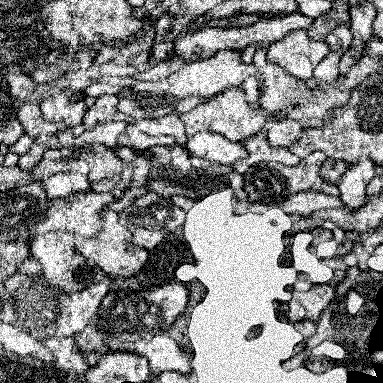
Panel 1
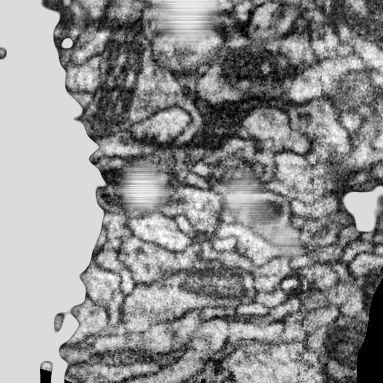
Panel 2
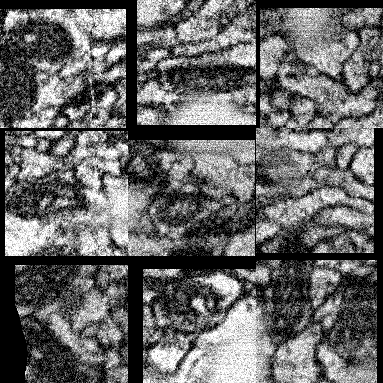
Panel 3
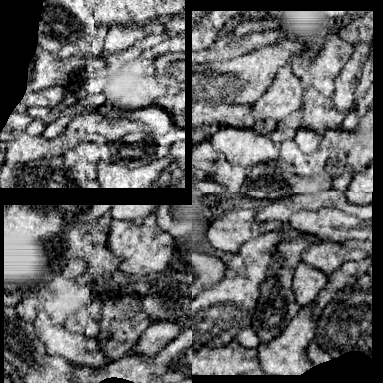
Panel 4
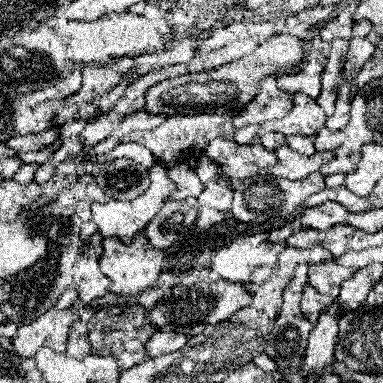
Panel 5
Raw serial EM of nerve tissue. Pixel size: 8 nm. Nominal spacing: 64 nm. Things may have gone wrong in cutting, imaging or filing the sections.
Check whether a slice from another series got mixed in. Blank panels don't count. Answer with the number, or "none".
none

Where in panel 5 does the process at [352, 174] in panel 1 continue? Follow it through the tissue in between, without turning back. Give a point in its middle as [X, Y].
[377, 161]

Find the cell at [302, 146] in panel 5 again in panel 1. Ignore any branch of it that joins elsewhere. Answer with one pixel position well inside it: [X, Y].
[285, 132]

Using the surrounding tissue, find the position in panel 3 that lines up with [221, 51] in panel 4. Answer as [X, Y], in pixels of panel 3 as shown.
[235, 38]

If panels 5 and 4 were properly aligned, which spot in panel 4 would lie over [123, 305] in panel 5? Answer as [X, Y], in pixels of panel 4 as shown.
[130, 287]

